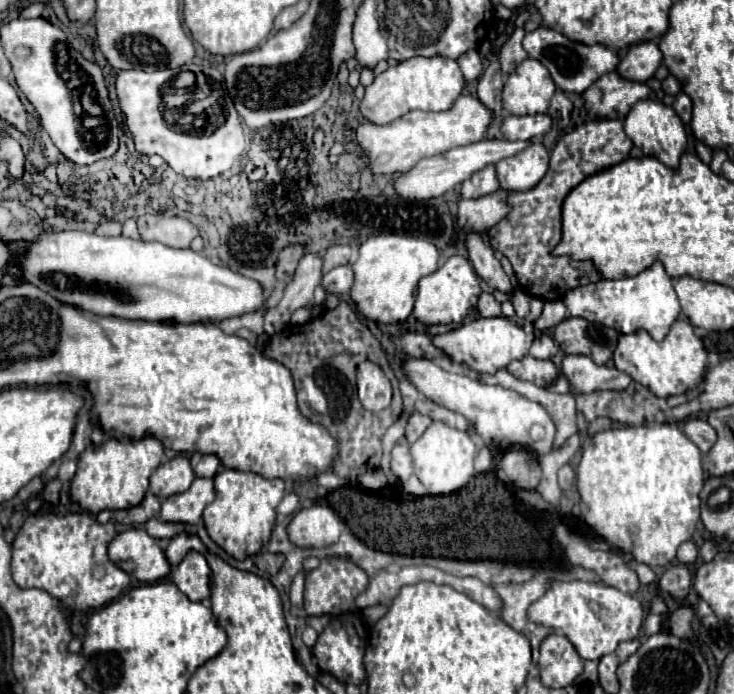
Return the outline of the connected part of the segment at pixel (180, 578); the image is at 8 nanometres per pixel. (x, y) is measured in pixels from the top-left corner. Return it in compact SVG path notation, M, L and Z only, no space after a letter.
M189 552L171 572L171 580L189 600L205 600L211 594L211 570L199 552Z

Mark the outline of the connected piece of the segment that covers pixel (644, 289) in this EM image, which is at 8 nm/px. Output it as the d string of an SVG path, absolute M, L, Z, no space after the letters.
M655 262L651 268L643 270L641 274L637 274L633 278L599 280L595 284L579 286L565 294L563 304L567 306L571 316L585 318L585 320L591 320L597 324L607 324L609 328L615 328L621 334L629 334L629 332L643 328L655 340L665 338L665 334L669 332L669 326L677 320L677 316L681 312L671 278L667 276L661 262Z

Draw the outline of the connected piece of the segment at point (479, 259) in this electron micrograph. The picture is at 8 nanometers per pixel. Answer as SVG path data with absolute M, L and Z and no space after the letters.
M465 232L465 244L469 250L469 260L475 268L475 272L495 290L511 292L513 286L509 282L509 276L503 272L501 262L495 258L491 244L485 242L485 238L479 232Z

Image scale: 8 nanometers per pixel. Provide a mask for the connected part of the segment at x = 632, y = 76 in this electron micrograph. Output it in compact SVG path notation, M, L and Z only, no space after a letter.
M639 42L629 48L625 58L617 66L617 72L627 80L647 82L655 76L661 62L663 54L655 42Z

